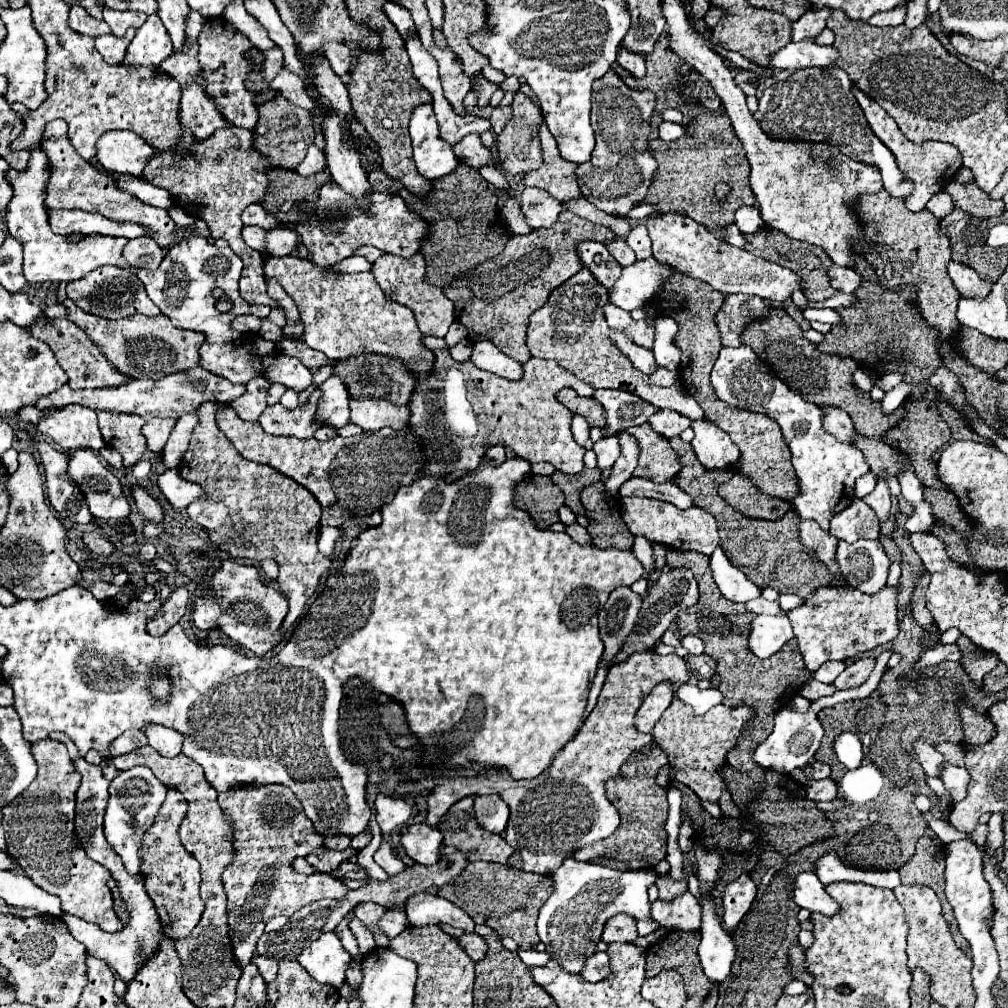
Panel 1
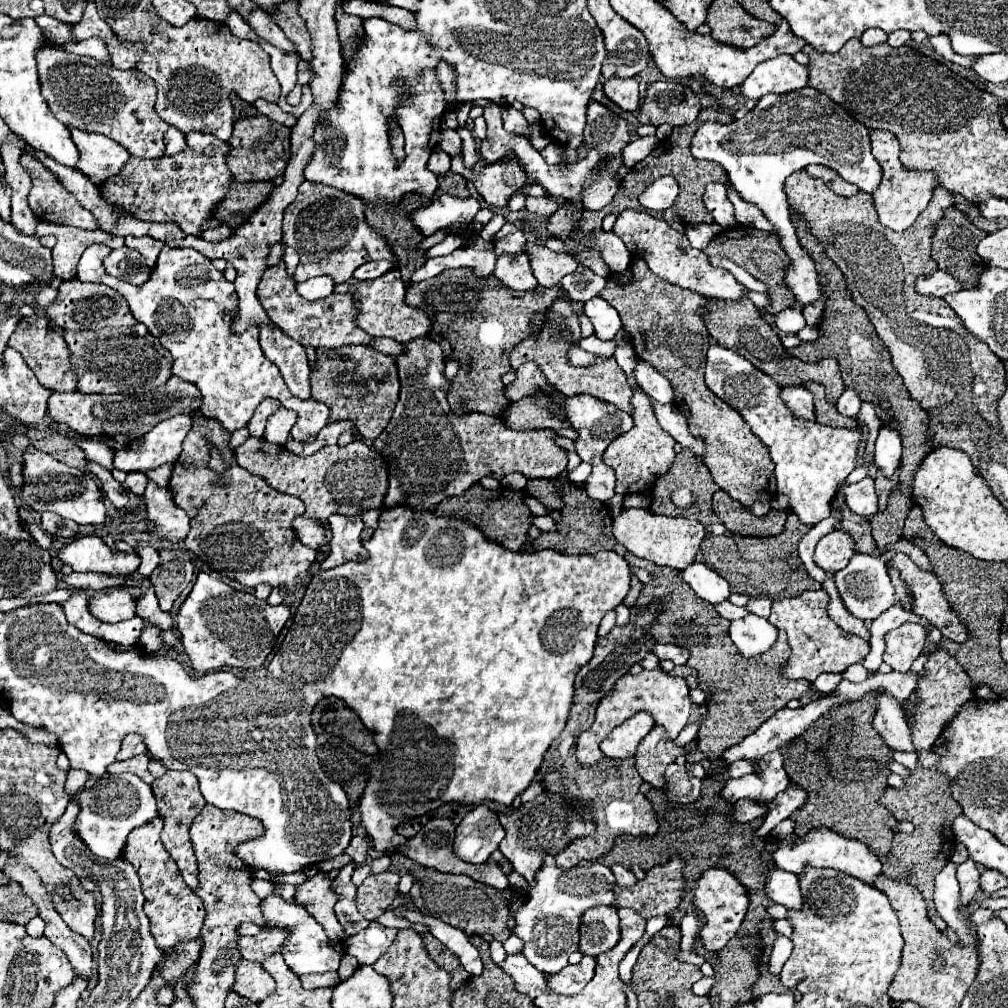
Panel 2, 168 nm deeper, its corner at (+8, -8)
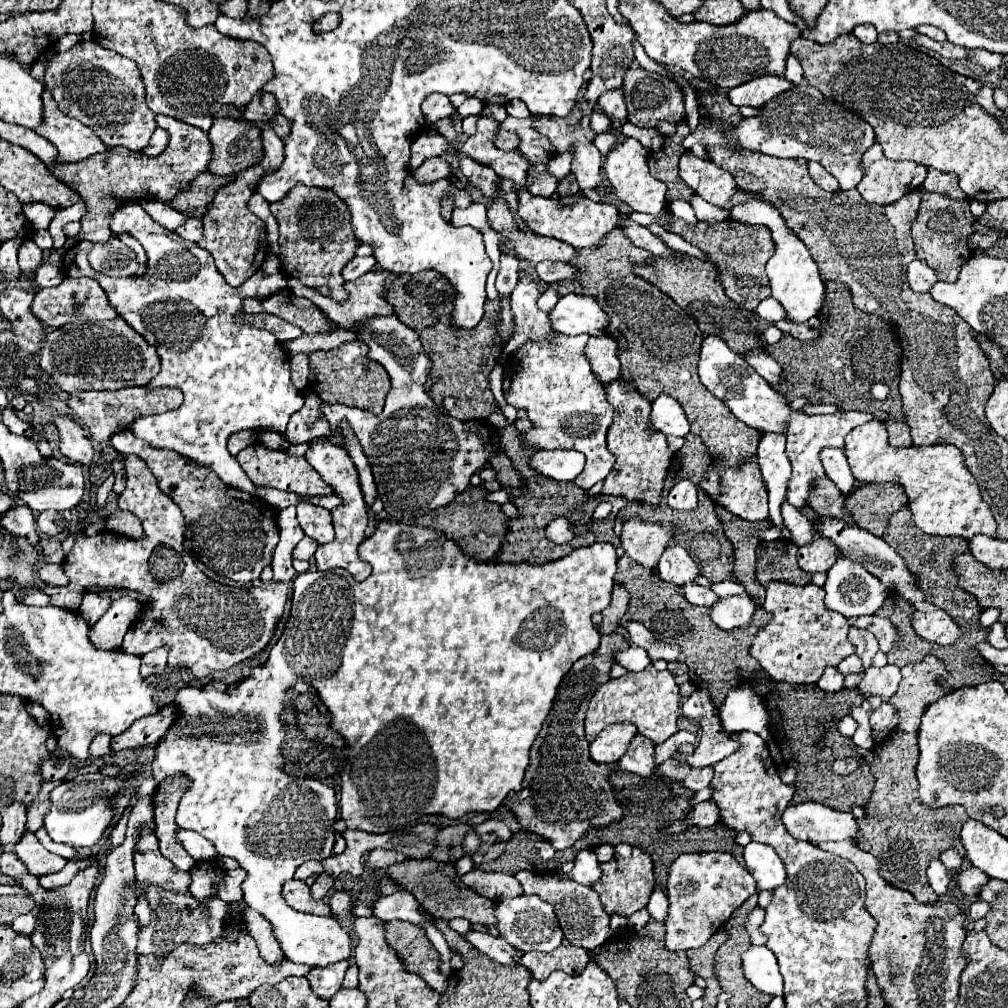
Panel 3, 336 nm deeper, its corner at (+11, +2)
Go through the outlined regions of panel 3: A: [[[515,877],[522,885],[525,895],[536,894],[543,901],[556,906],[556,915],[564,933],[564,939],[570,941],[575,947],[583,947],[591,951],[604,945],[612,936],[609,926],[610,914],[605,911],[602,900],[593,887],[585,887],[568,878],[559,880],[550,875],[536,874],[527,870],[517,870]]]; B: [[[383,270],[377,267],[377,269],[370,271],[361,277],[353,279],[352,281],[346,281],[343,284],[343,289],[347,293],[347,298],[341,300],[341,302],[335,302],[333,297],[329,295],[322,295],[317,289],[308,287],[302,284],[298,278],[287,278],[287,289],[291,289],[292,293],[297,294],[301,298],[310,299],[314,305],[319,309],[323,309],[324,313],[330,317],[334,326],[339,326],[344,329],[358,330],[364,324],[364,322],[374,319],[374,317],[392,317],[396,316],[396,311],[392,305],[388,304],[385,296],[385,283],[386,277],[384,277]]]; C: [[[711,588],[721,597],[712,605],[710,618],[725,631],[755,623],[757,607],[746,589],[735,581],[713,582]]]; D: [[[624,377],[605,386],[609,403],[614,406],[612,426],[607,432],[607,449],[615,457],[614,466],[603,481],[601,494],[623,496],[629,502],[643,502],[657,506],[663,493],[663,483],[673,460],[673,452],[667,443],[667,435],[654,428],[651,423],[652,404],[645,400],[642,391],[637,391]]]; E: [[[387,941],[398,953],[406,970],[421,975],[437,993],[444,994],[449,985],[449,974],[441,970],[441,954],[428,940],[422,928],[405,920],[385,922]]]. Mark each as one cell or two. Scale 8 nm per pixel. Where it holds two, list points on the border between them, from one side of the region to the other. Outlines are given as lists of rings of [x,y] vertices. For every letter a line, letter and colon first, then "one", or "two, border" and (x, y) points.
A: one
B: one
C: two, border (748, 595), (734, 594), (721, 598)
D: one
E: one

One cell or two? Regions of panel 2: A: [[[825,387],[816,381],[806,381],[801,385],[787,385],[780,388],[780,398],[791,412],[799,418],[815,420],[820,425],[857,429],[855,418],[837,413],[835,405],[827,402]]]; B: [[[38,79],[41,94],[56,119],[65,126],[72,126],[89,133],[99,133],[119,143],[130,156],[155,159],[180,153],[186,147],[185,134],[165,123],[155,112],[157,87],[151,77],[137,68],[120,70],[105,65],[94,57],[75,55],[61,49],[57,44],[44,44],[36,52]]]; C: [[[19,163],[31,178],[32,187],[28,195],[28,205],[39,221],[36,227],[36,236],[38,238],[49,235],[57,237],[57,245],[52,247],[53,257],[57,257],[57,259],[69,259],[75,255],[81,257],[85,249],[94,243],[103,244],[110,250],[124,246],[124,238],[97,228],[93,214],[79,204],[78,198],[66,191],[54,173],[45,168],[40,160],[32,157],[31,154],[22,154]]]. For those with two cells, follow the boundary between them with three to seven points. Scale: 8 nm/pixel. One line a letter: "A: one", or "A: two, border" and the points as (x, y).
A: two, border (803, 385), (812, 395), (815, 419)
B: two, border (170, 126), (162, 136), (164, 155)
C: two, border (39, 221), (47, 220), (57, 224), (71, 224), (81, 228), (96, 228)

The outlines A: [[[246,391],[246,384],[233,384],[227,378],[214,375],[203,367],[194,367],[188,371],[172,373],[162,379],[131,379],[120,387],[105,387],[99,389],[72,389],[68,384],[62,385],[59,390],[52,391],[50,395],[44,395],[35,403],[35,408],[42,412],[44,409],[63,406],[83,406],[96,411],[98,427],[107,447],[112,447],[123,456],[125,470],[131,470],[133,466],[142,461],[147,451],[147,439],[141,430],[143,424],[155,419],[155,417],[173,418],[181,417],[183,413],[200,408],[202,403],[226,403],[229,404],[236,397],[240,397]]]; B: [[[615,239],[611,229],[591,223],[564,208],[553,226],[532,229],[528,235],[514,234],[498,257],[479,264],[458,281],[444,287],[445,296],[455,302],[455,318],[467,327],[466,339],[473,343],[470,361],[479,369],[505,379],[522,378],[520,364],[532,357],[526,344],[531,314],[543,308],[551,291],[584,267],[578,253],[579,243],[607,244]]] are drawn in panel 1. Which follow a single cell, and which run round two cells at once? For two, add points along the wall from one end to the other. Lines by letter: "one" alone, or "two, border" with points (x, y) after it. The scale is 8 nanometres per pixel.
A: two, border (96, 411), (102, 409), (113, 410), (116, 413), (134, 413), (139, 415), (145, 422)
B: two, border (473, 344), (479, 340), (488, 340), (501, 351), (513, 357), (519, 364)

